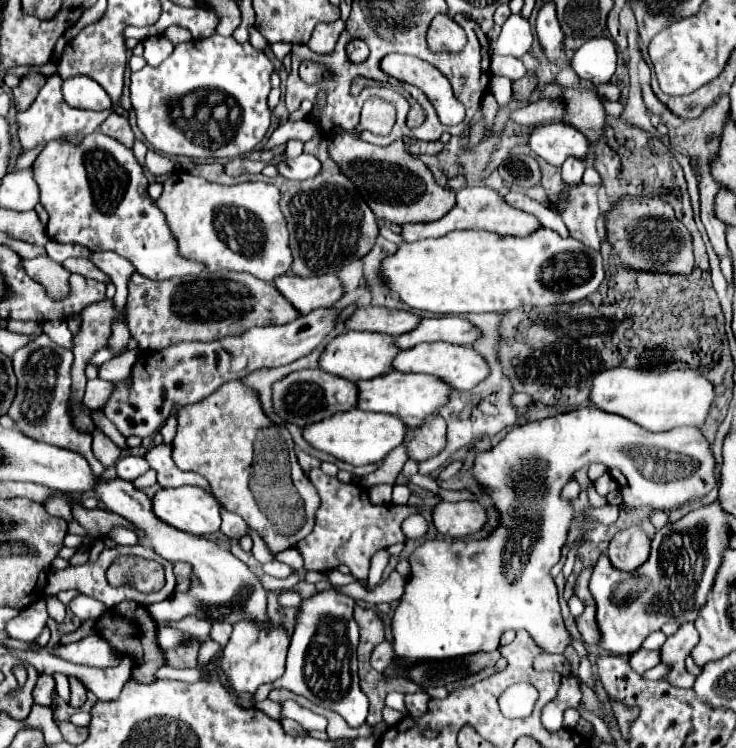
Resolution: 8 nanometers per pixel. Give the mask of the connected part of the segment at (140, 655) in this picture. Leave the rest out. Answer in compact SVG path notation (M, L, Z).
M120 603L104 613L98 619L100 635L120 653L132 655L136 659L136 667L132 669L132 679L140 683L154 683L154 671L162 665L162 653L156 645L156 623L148 615L148 611L138 603Z

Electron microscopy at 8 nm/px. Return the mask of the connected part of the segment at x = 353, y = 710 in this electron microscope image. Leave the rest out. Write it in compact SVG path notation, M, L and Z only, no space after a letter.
M336 585L308 599L302 599L288 647L286 671L280 679L262 685L254 693L254 703L266 699L272 689L288 689L296 695L304 695L324 709L338 711L348 727L360 727L368 715L368 699L358 687L358 625L352 617L352 609L354 599L350 595L344 595Z

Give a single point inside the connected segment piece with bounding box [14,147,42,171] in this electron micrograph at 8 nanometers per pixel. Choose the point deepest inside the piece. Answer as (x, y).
(27, 159)

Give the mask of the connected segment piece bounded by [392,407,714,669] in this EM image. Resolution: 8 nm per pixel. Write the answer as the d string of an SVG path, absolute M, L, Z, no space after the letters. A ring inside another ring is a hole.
M578 407L556 417L514 427L500 443L488 451L478 451L470 469L470 475L500 513L498 527L482 539L428 539L410 555L410 577L392 617L394 667L404 669L412 663L424 663L424 659L456 659L476 651L494 651L506 629L526 629L544 651L564 653L572 639L562 623L558 587L550 569L560 559L560 549L574 519L572 501L562 499L562 489L588 463L604 463L608 467L622 491L624 505L630 507L674 509L688 499L706 495L714 487L714 455L696 427L650 433L620 415L594 407Z

